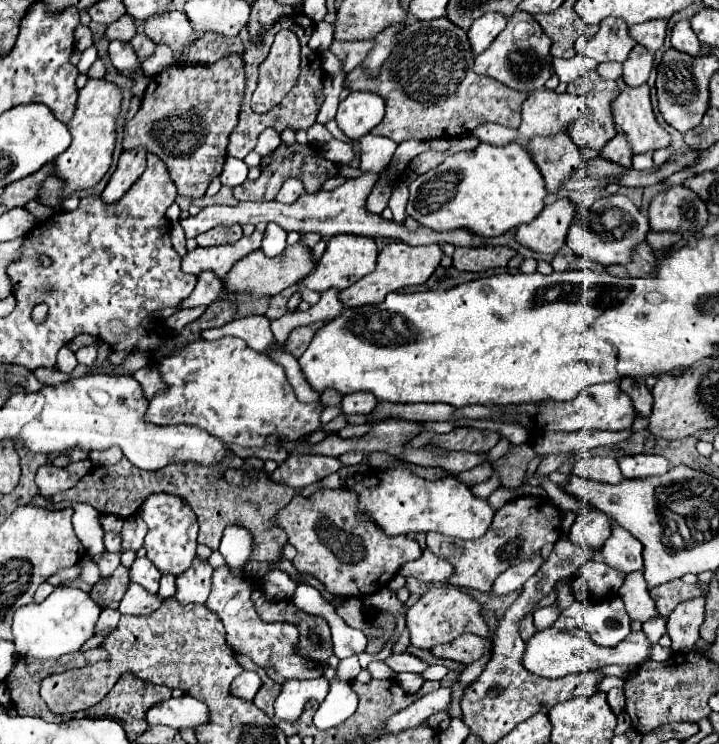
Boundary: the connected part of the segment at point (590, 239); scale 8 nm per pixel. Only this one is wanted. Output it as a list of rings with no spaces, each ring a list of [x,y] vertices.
[[[609,195],[609,197],[597,199],[589,209],[583,205],[577,205],[573,223],[565,237],[565,245],[575,255],[601,263],[605,267],[613,265],[613,263],[625,265],[631,259],[631,249],[635,247],[635,243],[645,241],[647,231],[649,231],[647,217],[629,201],[629,197]]]

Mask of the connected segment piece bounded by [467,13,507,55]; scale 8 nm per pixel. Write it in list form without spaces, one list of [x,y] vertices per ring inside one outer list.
[[[489,13],[487,17],[479,17],[479,21],[475,21],[475,25],[471,25],[471,29],[467,31],[473,55],[483,53],[493,43],[493,39],[505,29],[505,23],[507,23],[507,19],[497,13]]]

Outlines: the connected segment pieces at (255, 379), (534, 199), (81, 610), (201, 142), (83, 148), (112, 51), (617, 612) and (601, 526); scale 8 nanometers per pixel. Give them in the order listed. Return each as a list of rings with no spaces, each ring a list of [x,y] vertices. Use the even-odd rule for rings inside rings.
[[[221,337],[217,341],[193,341],[187,349],[165,357],[159,363],[159,373],[167,383],[163,393],[157,393],[145,411],[145,421],[153,425],[197,425],[207,433],[219,437],[225,443],[235,443],[241,447],[261,447],[267,439],[271,441],[275,435],[279,441],[299,441],[321,427],[321,412],[323,405],[309,405],[297,401],[293,387],[289,385],[285,371],[279,363],[273,363],[271,357],[253,351],[235,337]]]
[[[481,143],[473,151],[449,155],[437,169],[419,175],[409,185],[407,215],[433,231],[467,229],[479,237],[497,237],[533,221],[545,207],[545,197],[543,177],[523,145],[509,143],[495,147]]]
[[[59,585],[43,603],[27,605],[15,611],[13,617],[13,637],[15,647],[21,657],[57,659],[61,655],[79,651],[81,645],[93,637],[93,627],[99,619],[101,609],[91,601],[87,593],[75,587]]]
[[[229,55],[221,59],[219,63],[207,67],[207,65],[173,65],[167,71],[159,73],[155,79],[155,85],[147,85],[143,99],[141,99],[141,109],[137,111],[135,119],[129,121],[124,127],[123,149],[135,149],[143,147],[145,151],[157,155],[167,171],[171,181],[177,187],[177,195],[197,199],[203,197],[209,183],[219,177],[223,163],[227,159],[227,141],[231,131],[237,125],[237,115],[239,115],[239,105],[243,99],[243,89],[245,89],[245,73],[243,73],[243,61],[239,55]]]
[[[89,79],[87,85],[79,91],[75,113],[67,123],[73,141],[67,147],[67,151],[55,159],[55,171],[53,171],[53,175],[57,175],[65,183],[61,201],[71,197],[75,191],[95,187],[109,171],[115,147],[115,119],[119,111],[121,111],[121,89],[115,87],[113,83],[107,83],[105,79]]]
[[[111,41],[109,43],[109,57],[115,69],[123,71],[123,69],[137,69],[133,79],[143,79],[145,73],[141,69],[141,61],[135,57],[135,51],[131,49],[129,43],[123,41]]]
[[[617,595],[583,605],[575,621],[577,627],[581,627],[593,643],[603,647],[613,647],[631,633],[629,615]]]
[[[597,509],[581,513],[569,531],[569,537],[575,545],[595,551],[601,551],[609,535],[611,535],[611,519],[605,513],[599,513]]]

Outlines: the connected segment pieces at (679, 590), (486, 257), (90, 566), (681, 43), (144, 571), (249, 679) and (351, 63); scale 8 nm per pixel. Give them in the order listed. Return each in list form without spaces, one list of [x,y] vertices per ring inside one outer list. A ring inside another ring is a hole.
[[[675,579],[675,581],[669,581],[669,583],[663,583],[659,587],[653,587],[651,589],[651,597],[657,605],[657,611],[667,619],[671,615],[671,611],[683,603],[683,601],[689,601],[689,599],[695,599],[695,597],[701,597],[703,591],[697,587],[697,585],[687,585],[683,583],[681,579]]]
[[[457,247],[453,253],[453,267],[459,271],[487,271],[505,267],[515,255],[509,247]]]
[[[87,557],[81,561],[81,579],[85,581],[85,583],[89,583],[89,585],[95,585],[99,579],[101,579],[101,571],[99,571],[99,567],[95,565],[95,563],[91,563]]]
[[[681,19],[675,23],[675,27],[671,29],[671,45],[679,51],[685,53],[693,53],[699,55],[699,39],[695,37],[691,25],[687,19]]]
[[[139,557],[139,559],[133,561],[133,565],[129,569],[129,579],[133,583],[143,585],[147,589],[147,593],[157,593],[161,573],[145,557]]]
[[[243,671],[239,677],[233,679],[233,683],[231,683],[231,695],[241,697],[245,701],[251,701],[255,697],[259,685],[261,685],[261,679],[257,677],[255,671]]]
[[[371,39],[369,41],[333,41],[331,43],[331,53],[335,53],[341,61],[341,69],[343,73],[349,73],[351,69],[355,69],[359,65],[359,61],[363,61],[363,57],[367,57],[367,49],[371,49]]]

